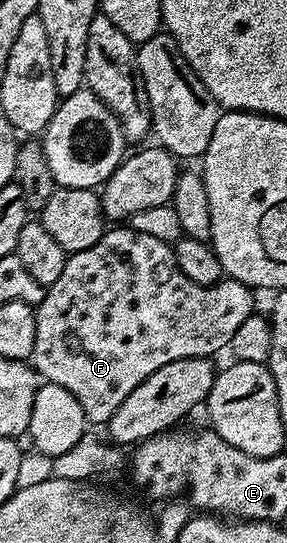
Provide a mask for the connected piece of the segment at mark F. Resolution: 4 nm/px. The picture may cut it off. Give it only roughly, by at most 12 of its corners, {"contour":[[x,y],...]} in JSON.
{"contour":[[123,224],[68,254],[30,365],[88,423],[226,351],[252,287]]}

